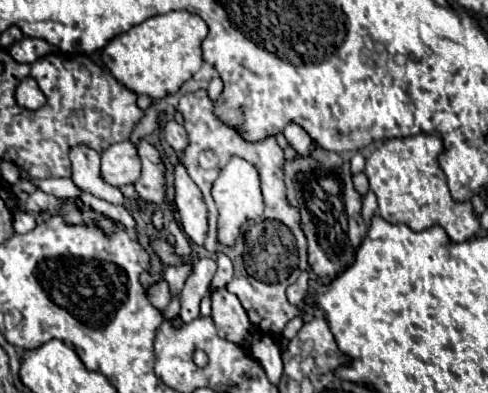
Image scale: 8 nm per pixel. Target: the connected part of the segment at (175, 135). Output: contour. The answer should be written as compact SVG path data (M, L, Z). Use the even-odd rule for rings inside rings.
M169 121L163 131L165 131L167 143L169 143L175 151L185 151L185 149L187 149L187 131L185 131L181 125L177 125L175 121Z

